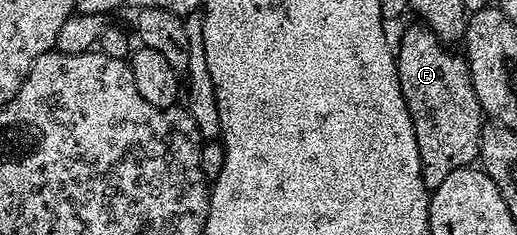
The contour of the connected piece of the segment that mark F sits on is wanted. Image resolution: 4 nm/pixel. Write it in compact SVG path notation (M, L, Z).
M415 24L400 38L400 46L395 51L398 80L402 84L402 96L414 124L414 136L418 140L418 156L422 164L424 185L434 188L450 176L450 172L464 166L472 166L480 157L480 133L486 125L486 115L478 104L472 77L468 71L468 60L463 53L455 54L455 49L441 42L433 30L423 24Z

